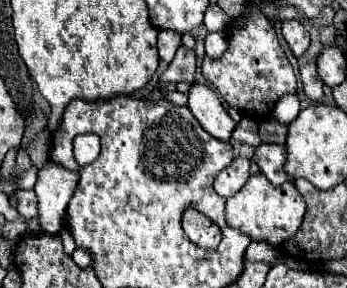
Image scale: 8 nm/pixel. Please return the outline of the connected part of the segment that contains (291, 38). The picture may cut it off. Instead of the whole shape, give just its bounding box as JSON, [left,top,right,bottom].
[282,20,310,58]

